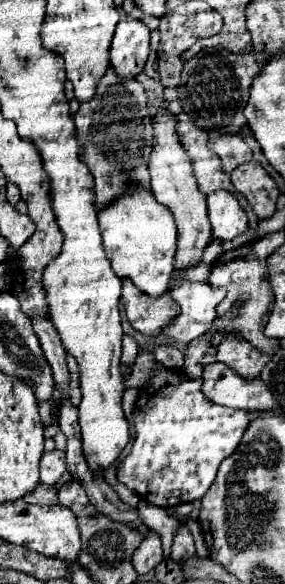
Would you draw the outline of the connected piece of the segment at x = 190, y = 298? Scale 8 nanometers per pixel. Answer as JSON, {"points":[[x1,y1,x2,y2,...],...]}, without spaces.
{"points":[[184,281,176,287,170,289,170,295,172,299,180,305,180,313,172,319,172,323,168,323,162,333,168,337,168,339,174,339,178,343,188,343,192,339,196,339,198,335,202,335,204,331,208,331,208,325,214,321,216,317,216,311,214,307,224,299,224,289,212,289,208,283,192,283,192,281]]}

